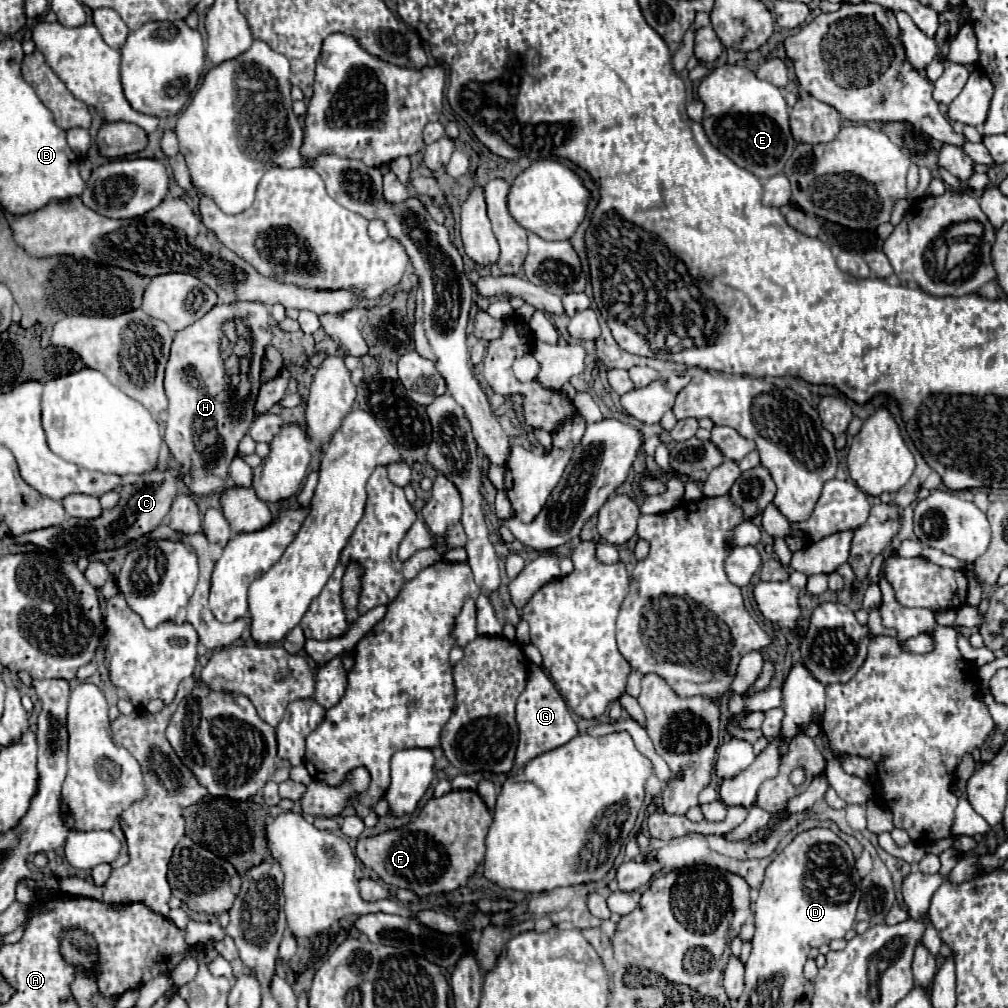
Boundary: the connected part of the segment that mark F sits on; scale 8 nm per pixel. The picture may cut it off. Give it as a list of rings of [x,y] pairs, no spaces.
[[[452,790],[442,798],[428,800],[420,814],[402,828],[360,838],[356,856],[390,886],[408,888],[418,896],[452,892],[468,884],[470,876],[476,872],[474,860],[476,868],[484,862],[484,840],[490,824],[492,814],[478,792]]]

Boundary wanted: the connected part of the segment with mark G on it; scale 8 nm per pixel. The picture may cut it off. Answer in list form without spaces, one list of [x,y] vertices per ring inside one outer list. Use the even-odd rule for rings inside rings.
[[[530,664],[526,690],[520,694],[518,704],[516,704],[516,722],[520,728],[520,740],[518,740],[518,750],[516,750],[518,766],[524,766],[532,758],[566,744],[568,740],[572,740],[578,734],[576,722],[572,720],[572,714],[568,712],[564,698],[560,696],[560,692],[556,690],[556,686],[548,678],[548,674],[534,664]]]

